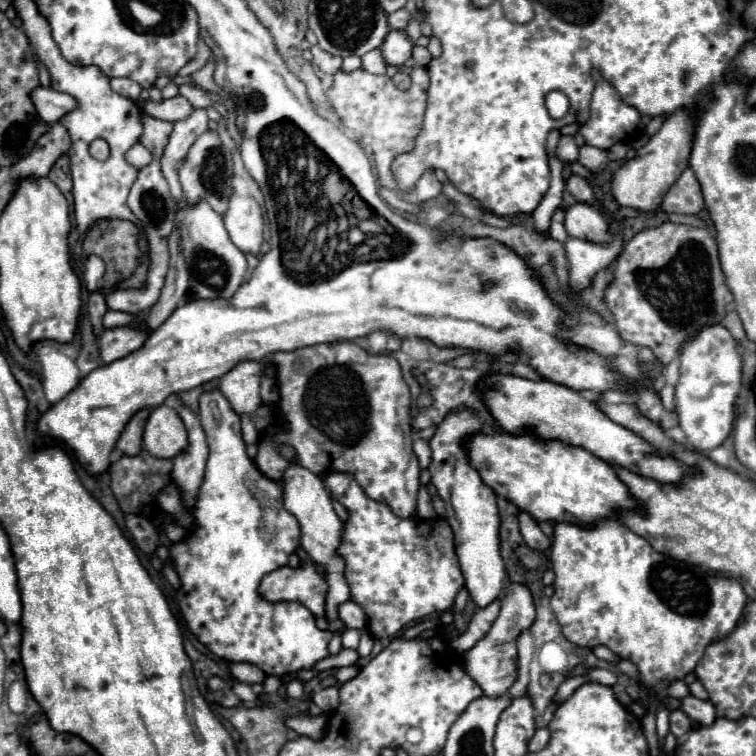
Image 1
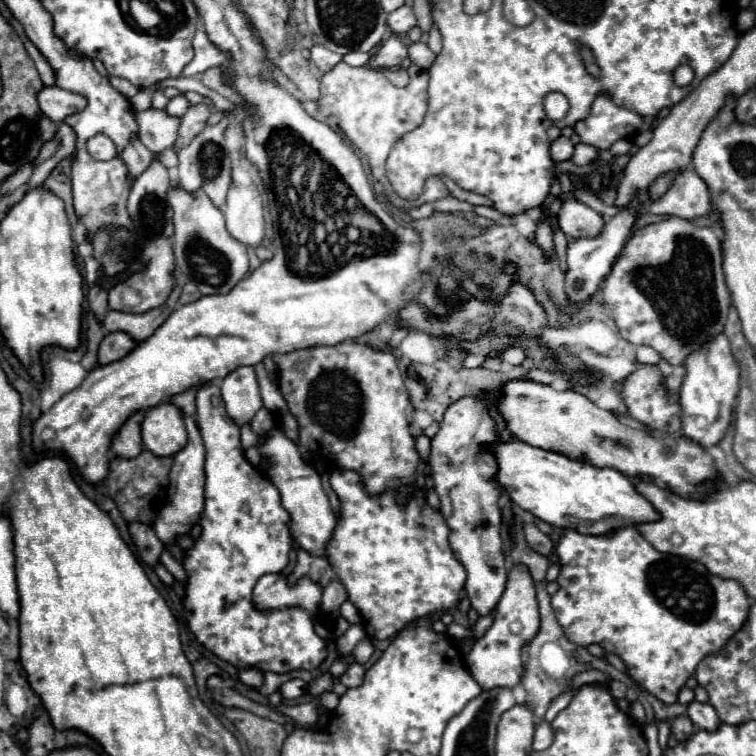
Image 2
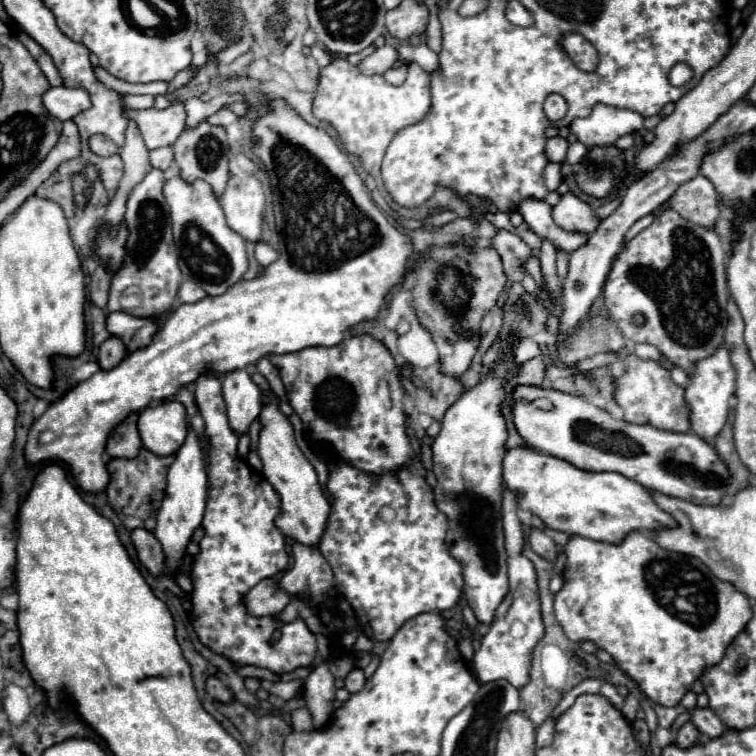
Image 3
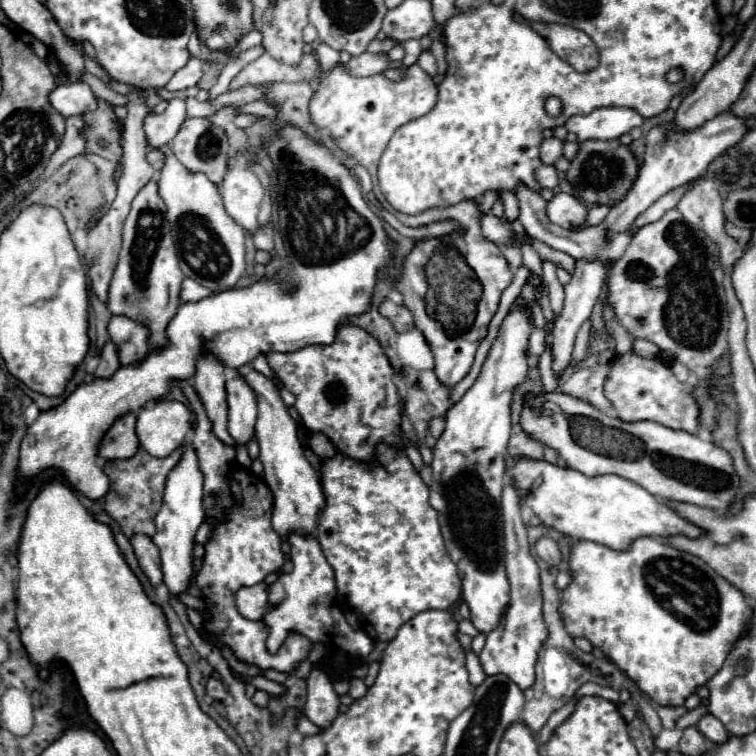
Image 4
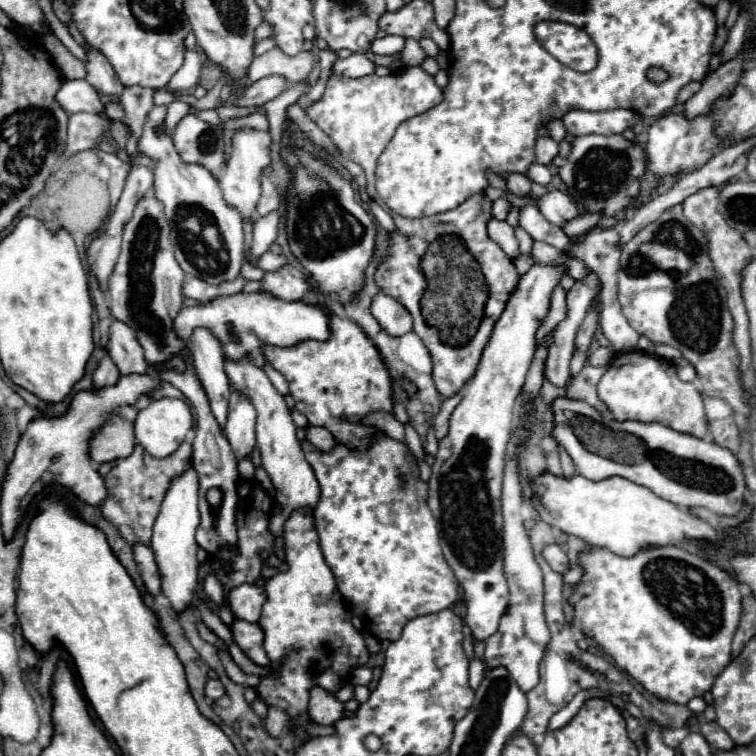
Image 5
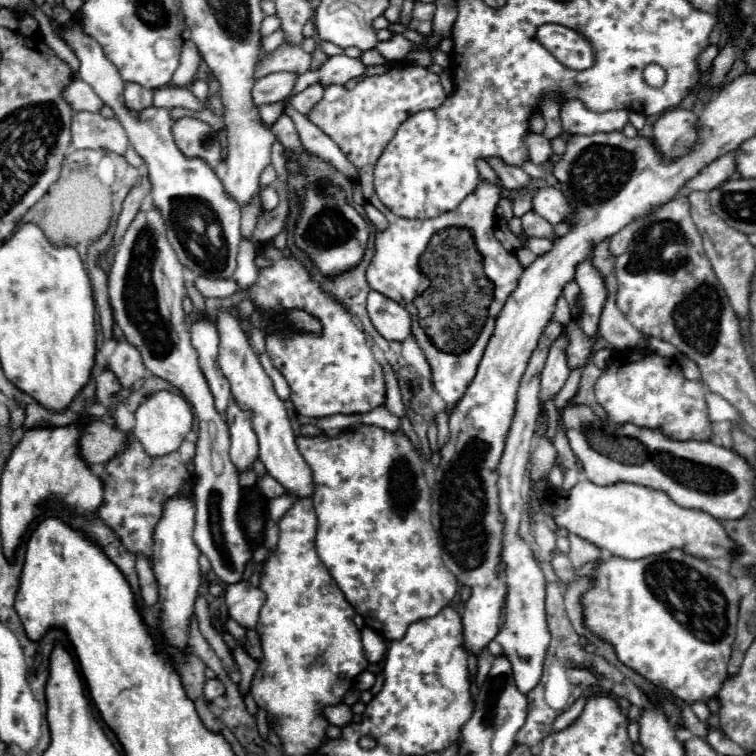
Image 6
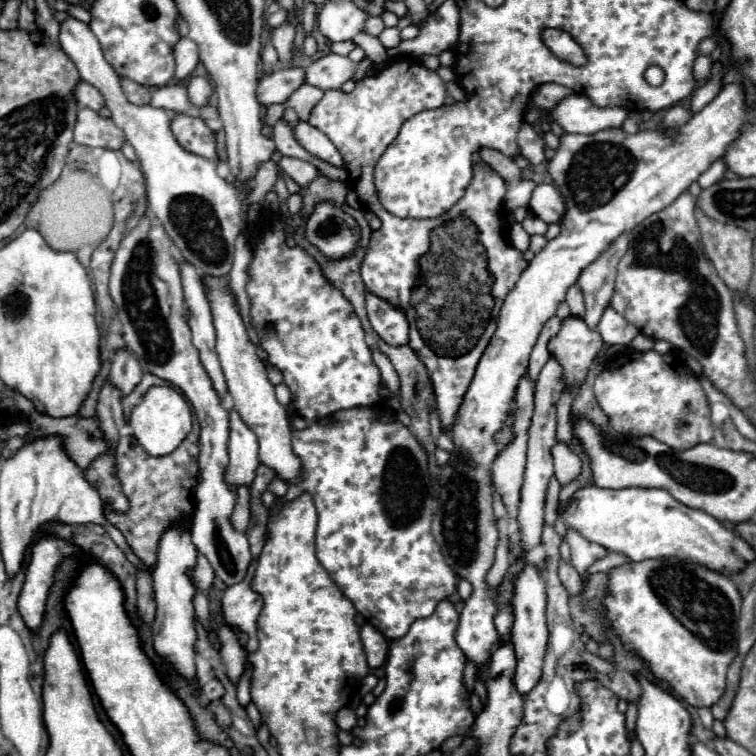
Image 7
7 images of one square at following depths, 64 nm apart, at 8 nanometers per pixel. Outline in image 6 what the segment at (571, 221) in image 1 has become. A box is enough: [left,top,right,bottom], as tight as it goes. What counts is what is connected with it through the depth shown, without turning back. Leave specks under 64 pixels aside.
[532,186,574,224]

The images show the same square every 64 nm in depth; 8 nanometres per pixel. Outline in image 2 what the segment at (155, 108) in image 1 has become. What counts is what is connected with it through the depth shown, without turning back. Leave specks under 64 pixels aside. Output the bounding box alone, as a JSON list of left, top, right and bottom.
[164,94,188,118]

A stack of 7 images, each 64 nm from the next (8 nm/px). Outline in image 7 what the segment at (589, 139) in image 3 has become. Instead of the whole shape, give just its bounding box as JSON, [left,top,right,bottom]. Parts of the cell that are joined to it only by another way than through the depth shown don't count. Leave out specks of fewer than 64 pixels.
[552,94,628,134]

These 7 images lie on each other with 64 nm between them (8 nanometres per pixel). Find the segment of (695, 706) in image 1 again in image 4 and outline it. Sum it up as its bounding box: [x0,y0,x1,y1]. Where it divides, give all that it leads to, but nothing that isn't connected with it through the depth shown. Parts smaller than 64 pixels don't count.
[696,714,728,744]

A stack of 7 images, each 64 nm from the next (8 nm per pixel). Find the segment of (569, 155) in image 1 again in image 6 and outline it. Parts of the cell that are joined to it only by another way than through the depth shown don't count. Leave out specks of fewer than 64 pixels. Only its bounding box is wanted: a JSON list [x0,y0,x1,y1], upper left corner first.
[526,132,552,164]

